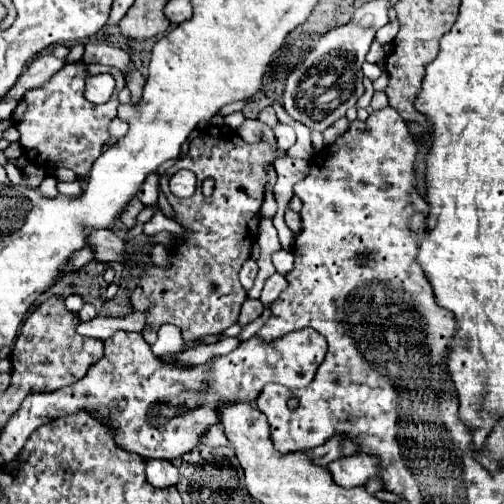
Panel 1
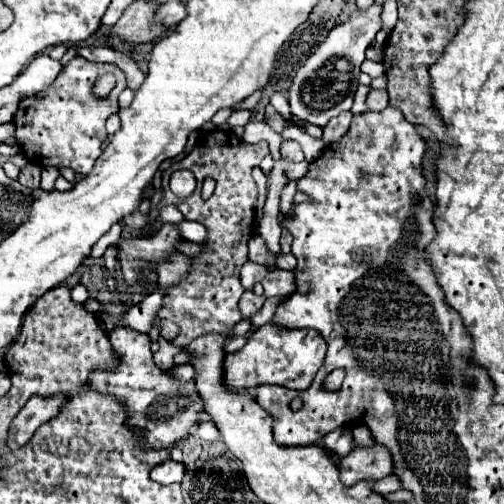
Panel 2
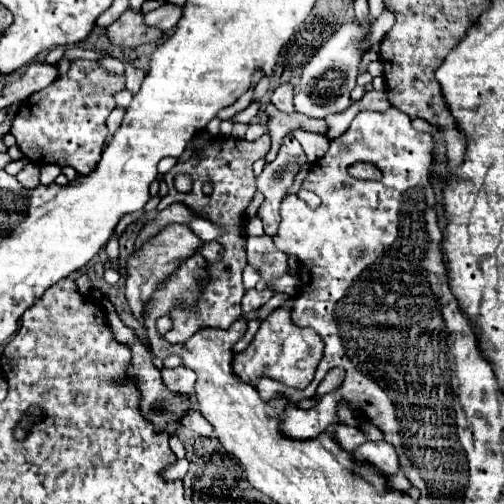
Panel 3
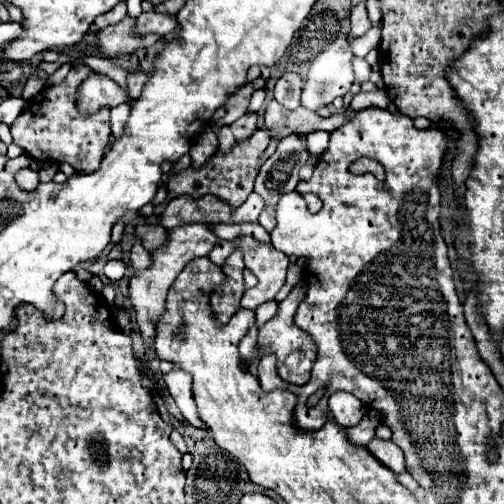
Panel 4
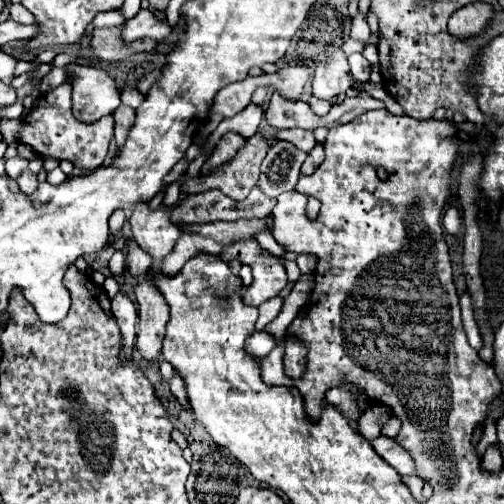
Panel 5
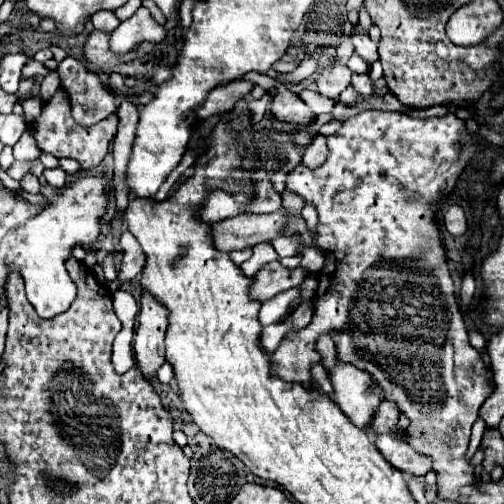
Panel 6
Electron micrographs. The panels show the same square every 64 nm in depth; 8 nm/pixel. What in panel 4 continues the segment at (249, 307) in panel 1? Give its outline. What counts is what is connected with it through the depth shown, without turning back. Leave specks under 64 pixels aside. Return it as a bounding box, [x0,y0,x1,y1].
[210,236,289,308]

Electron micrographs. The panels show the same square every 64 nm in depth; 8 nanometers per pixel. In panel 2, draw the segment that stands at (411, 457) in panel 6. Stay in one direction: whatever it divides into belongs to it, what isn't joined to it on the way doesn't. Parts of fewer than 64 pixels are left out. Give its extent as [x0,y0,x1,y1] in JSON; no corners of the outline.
[340,444,392,486]

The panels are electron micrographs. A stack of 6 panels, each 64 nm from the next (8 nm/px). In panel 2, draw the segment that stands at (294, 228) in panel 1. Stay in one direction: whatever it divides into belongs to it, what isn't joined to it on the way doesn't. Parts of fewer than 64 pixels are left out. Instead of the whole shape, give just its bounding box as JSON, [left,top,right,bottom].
[280,180,297,216]

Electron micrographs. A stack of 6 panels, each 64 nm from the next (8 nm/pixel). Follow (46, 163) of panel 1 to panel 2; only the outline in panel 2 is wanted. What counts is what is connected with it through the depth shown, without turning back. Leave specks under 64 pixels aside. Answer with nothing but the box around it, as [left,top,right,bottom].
[14,58,126,174]

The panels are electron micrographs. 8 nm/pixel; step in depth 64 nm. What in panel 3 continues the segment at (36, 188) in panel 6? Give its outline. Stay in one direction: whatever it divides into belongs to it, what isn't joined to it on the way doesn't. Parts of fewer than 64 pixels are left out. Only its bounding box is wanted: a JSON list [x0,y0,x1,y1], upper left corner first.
[16,162,40,188]

